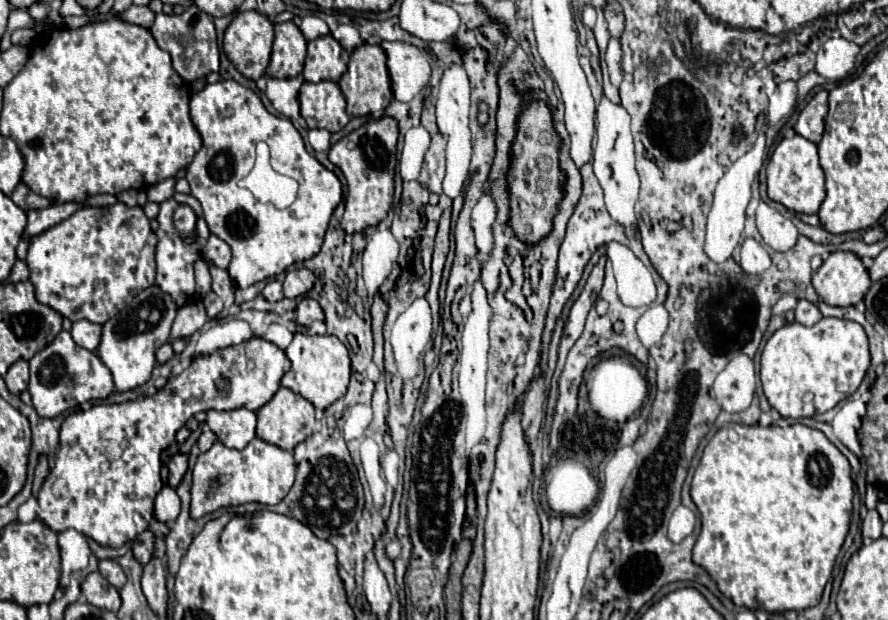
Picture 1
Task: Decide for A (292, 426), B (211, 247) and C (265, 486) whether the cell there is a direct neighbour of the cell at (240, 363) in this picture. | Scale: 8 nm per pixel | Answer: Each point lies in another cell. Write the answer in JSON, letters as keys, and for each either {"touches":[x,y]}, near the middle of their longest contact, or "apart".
{"A":{"touches":[269,399]},"B":"apart","C":"apart"}

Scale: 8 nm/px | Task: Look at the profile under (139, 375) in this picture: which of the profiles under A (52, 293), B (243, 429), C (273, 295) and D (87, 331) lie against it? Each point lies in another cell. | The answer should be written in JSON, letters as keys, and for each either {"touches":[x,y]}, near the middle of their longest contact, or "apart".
{"A":{"touches":[129,303]},"B":"apart","C":"apart","D":{"touches":[99,338]}}

